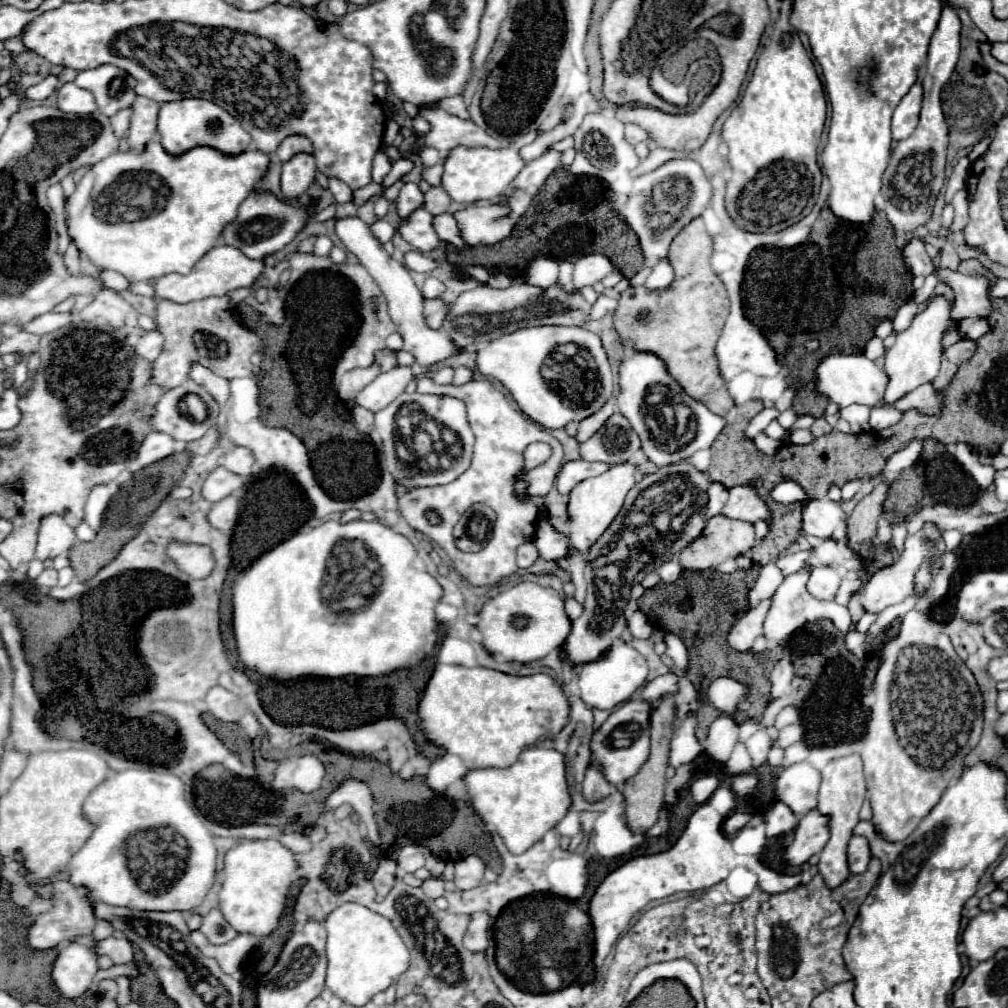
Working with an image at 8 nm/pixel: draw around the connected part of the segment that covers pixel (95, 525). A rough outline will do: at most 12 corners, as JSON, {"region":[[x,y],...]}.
{"region":[[95,486],[85,506],[85,522],[95,532],[113,490]]}

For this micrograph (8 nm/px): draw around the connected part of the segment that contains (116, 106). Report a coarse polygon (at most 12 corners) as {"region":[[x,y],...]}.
{"region":[[113,64],[79,72],[99,112],[113,116],[137,98],[135,78]]}

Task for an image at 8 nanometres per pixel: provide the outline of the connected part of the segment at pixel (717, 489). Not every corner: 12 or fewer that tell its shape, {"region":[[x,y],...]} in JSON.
{"region":[[711,485],[709,514],[707,518],[719,514],[727,502],[729,490],[723,485]]}

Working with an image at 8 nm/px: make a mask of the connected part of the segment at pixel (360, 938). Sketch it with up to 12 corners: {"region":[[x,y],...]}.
{"region":[[389,918],[325,920],[327,988],[363,1006],[409,966]]}

